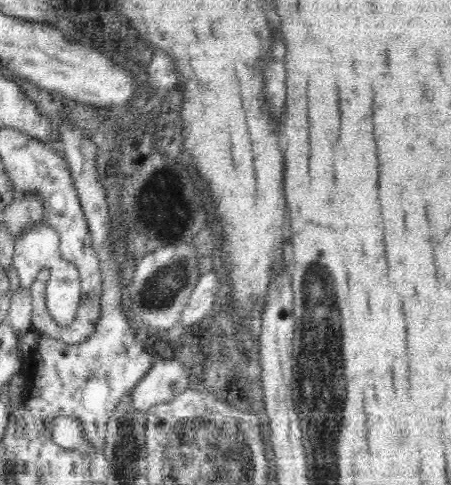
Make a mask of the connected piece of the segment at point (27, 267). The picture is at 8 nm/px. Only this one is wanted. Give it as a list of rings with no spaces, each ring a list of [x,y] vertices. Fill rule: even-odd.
[[[47,222],[32,226],[14,239],[13,266],[20,285],[29,290],[34,279],[61,261],[59,235]]]

